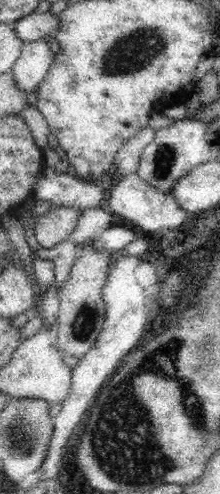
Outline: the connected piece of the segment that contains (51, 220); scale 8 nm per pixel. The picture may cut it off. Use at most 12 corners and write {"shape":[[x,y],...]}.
{"shape":[[53,208],[36,220],[36,243],[59,245],[76,228],[80,210]]}

